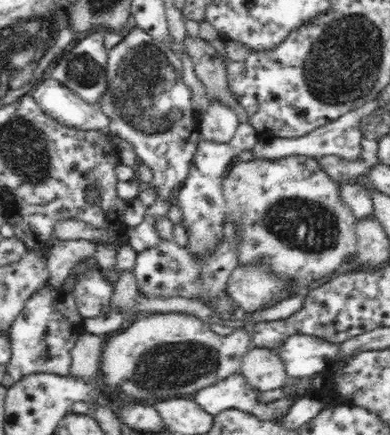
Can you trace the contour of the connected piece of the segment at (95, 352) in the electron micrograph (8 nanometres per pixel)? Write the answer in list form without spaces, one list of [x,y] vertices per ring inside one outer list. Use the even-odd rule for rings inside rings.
[[[85,331],[71,349],[69,375],[75,378],[92,379],[100,371],[105,336],[93,335]]]

